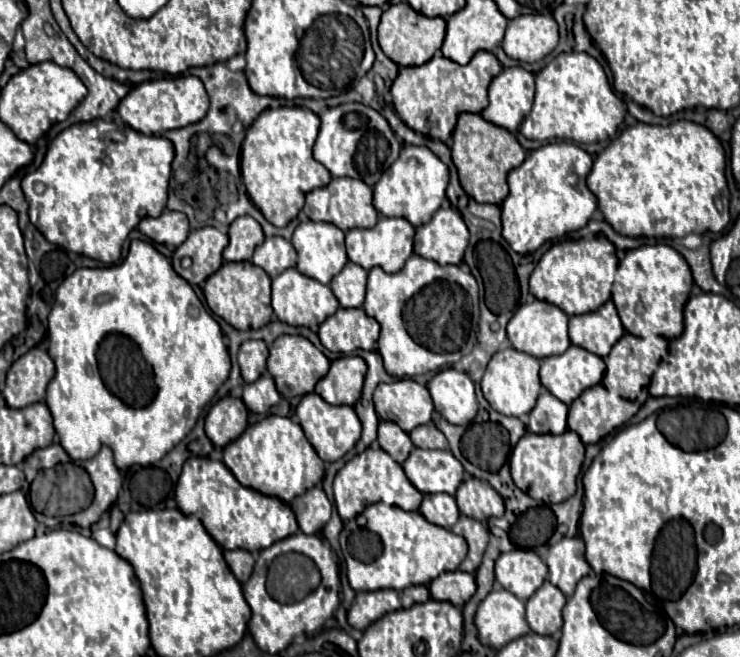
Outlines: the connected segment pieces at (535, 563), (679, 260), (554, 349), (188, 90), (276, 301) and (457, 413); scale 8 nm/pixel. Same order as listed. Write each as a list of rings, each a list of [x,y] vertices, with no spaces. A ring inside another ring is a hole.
[[[513,549],[495,561],[495,579],[517,599],[527,601],[547,579],[547,565],[531,549]]]
[[[643,245],[627,251],[613,283],[613,303],[627,333],[637,337],[659,335],[675,339],[683,333],[683,307],[689,299],[693,277],[687,261],[667,245]]]
[[[535,299],[535,301],[527,303],[527,305],[521,305],[515,311],[515,315],[511,317],[511,321],[507,325],[507,339],[511,341],[511,345],[517,351],[529,353],[529,355],[533,355],[537,359],[565,353],[567,347],[571,345],[569,335],[567,335],[567,315],[557,305]]]
[[[193,75],[165,77],[157,81],[145,81],[135,85],[125,99],[121,99],[117,113],[125,125],[145,135],[161,135],[169,129],[181,129],[195,121],[201,121],[209,109],[209,97],[199,81]]]
[[[287,269],[273,279],[271,285],[271,307],[279,321],[295,325],[295,327],[311,327],[313,331],[339,309],[339,301],[335,299],[329,285],[323,285],[311,277],[301,275],[297,269]]]
[[[443,369],[429,381],[429,393],[435,409],[453,425],[469,425],[477,415],[475,385],[467,373]]]

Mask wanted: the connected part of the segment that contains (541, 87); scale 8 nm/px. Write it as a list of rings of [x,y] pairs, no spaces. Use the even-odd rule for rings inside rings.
[[[559,53],[535,75],[535,103],[521,123],[527,139],[571,139],[577,143],[597,143],[613,137],[625,117],[623,101],[613,93],[603,67],[587,53]]]

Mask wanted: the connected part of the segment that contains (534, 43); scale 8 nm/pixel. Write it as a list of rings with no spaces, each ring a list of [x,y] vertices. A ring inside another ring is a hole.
[[[519,15],[509,21],[503,51],[523,63],[541,61],[559,43],[557,23],[551,15]]]

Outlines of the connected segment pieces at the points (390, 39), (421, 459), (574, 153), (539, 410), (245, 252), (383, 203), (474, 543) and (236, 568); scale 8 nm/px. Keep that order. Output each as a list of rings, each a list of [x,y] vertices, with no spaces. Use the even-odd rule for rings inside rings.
[[[407,3],[389,5],[379,23],[379,45],[383,53],[399,67],[413,67],[427,63],[439,49],[445,37],[445,21],[441,17],[425,17],[413,11]]]
[[[413,449],[403,463],[405,475],[423,495],[427,493],[451,493],[455,495],[463,481],[463,465],[451,451],[439,449]]]
[[[547,143],[535,151],[529,151],[527,159],[509,173],[509,197],[501,205],[501,223],[503,223],[503,239],[515,249],[519,255],[527,255],[537,251],[545,241],[559,239],[565,233],[577,231],[587,225],[591,213],[597,209],[595,195],[587,189],[585,179],[591,171],[593,159],[575,143]]]
[[[541,391],[535,409],[529,413],[531,433],[565,433],[567,431],[567,405],[553,397],[549,391]]]
[[[237,217],[229,227],[229,245],[223,251],[225,261],[251,261],[257,245],[263,243],[263,229],[253,217]]]
[[[407,145],[399,159],[381,175],[373,187],[373,205],[385,217],[403,217],[413,227],[427,223],[433,213],[441,207],[445,199],[445,189],[449,183],[447,165],[433,155],[427,147]]]
[[[461,515],[459,521],[451,527],[451,531],[461,535],[461,537],[465,537],[465,541],[469,545],[469,553],[463,559],[463,563],[459,565],[459,569],[467,571],[467,573],[475,573],[479,563],[481,563],[481,557],[485,553],[487,541],[489,541],[489,529],[483,523]]]
[[[233,549],[233,551],[225,551],[225,561],[229,565],[229,569],[233,571],[233,575],[237,577],[239,583],[245,583],[249,577],[251,577],[251,571],[253,571],[253,565],[255,565],[255,559],[249,551],[245,549]]]

